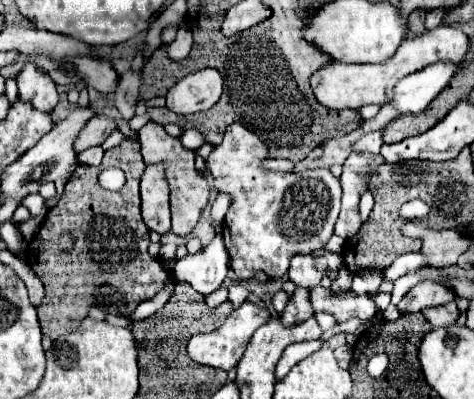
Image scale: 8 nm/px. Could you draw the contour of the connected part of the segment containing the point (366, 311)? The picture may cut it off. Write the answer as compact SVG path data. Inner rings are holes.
M317 285L311 289L311 305L315 313L329 313L337 323L343 323L351 317L371 319L375 315L375 301L369 295L357 295L353 291L333 293L329 287Z

